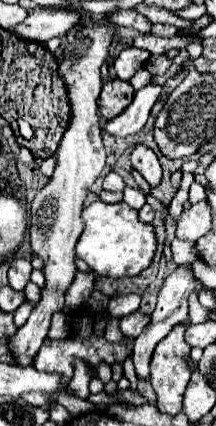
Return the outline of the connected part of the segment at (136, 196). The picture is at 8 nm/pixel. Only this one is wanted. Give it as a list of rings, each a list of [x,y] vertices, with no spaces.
[[[125,187],[123,193],[125,193],[125,199],[123,201],[127,201],[133,209],[141,209],[145,205],[145,195],[141,191],[131,189],[131,187]]]

